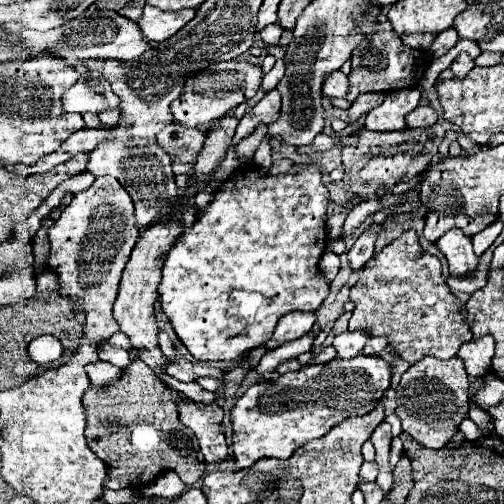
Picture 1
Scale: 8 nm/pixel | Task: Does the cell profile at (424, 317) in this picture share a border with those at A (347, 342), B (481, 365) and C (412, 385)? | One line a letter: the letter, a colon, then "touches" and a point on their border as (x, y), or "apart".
A: touches (360, 329)
B: touches (461, 345)
C: touches (435, 357)

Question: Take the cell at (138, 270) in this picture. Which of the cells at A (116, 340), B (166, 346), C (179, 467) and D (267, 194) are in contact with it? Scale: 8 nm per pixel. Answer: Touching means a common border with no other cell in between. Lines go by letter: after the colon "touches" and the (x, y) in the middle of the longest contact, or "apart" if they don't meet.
A: touches (131, 343)
B: touches (159, 346)
C: touches (145, 363)
D: touches (159, 282)

